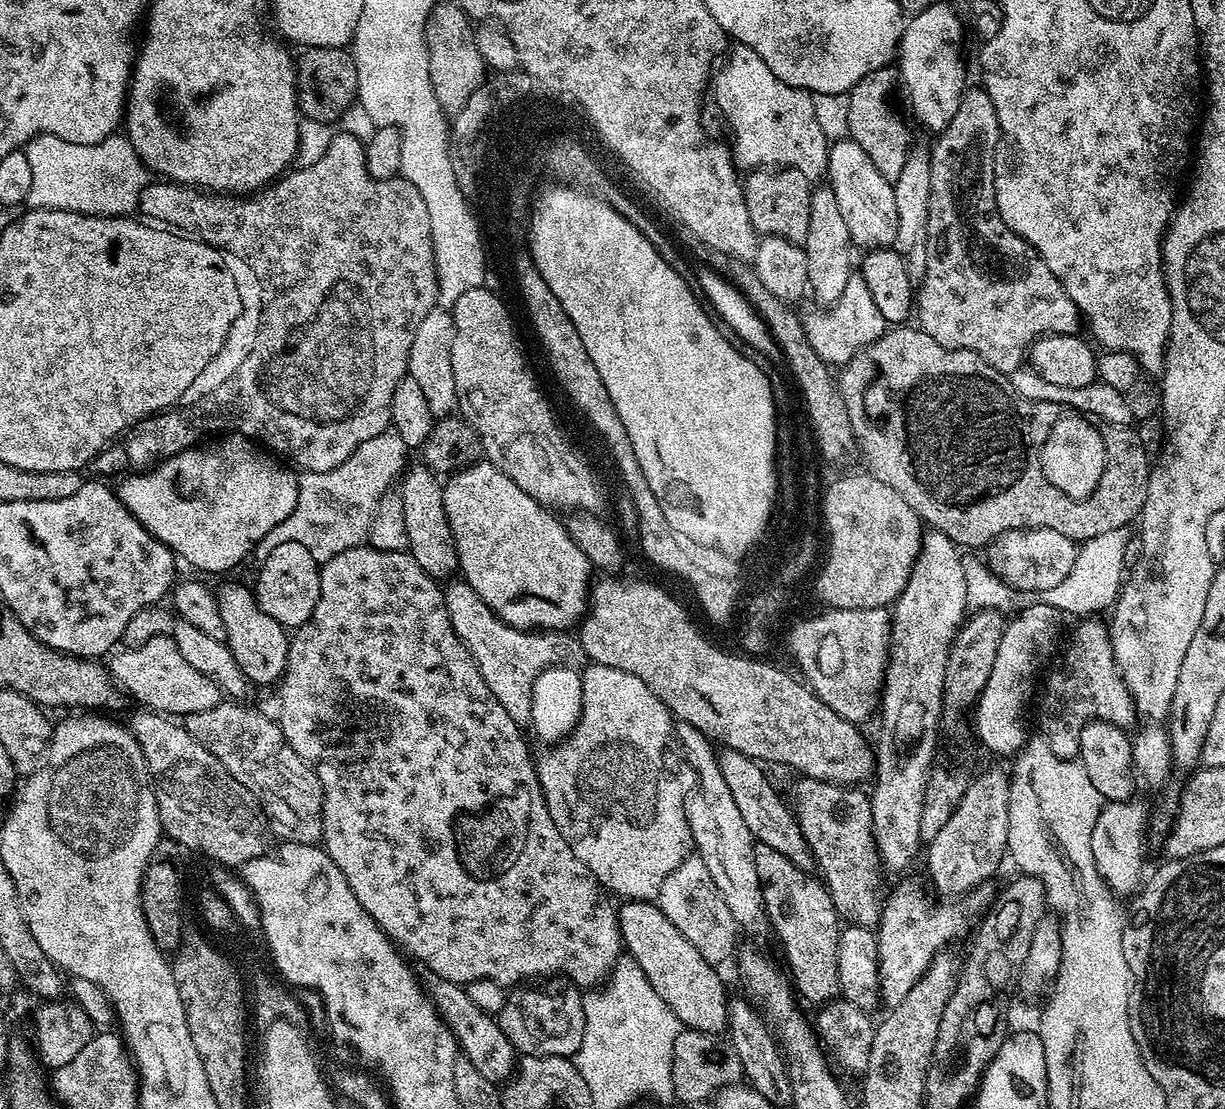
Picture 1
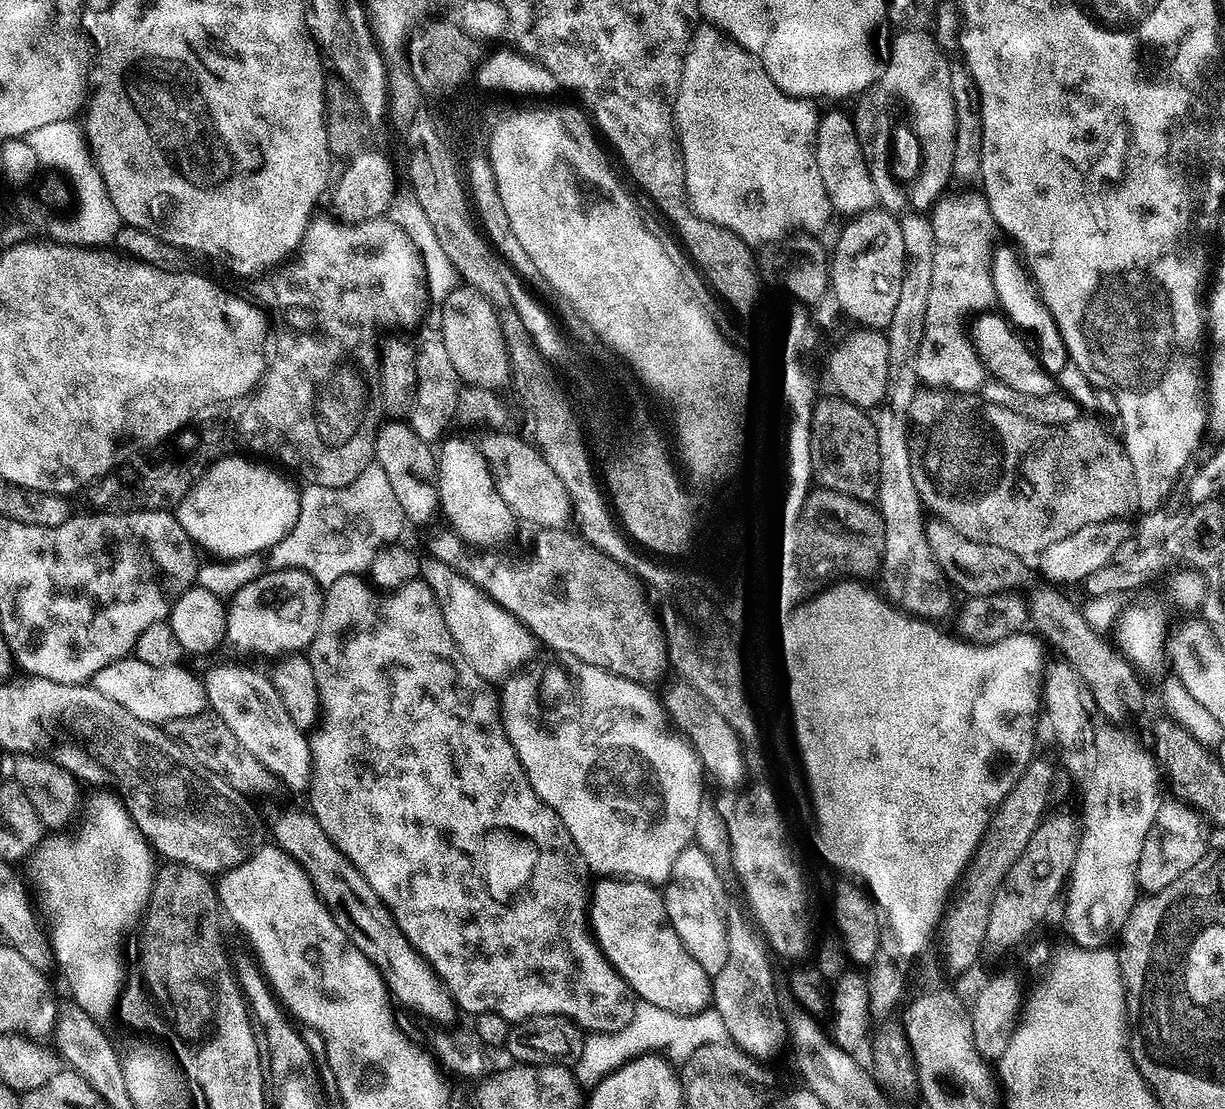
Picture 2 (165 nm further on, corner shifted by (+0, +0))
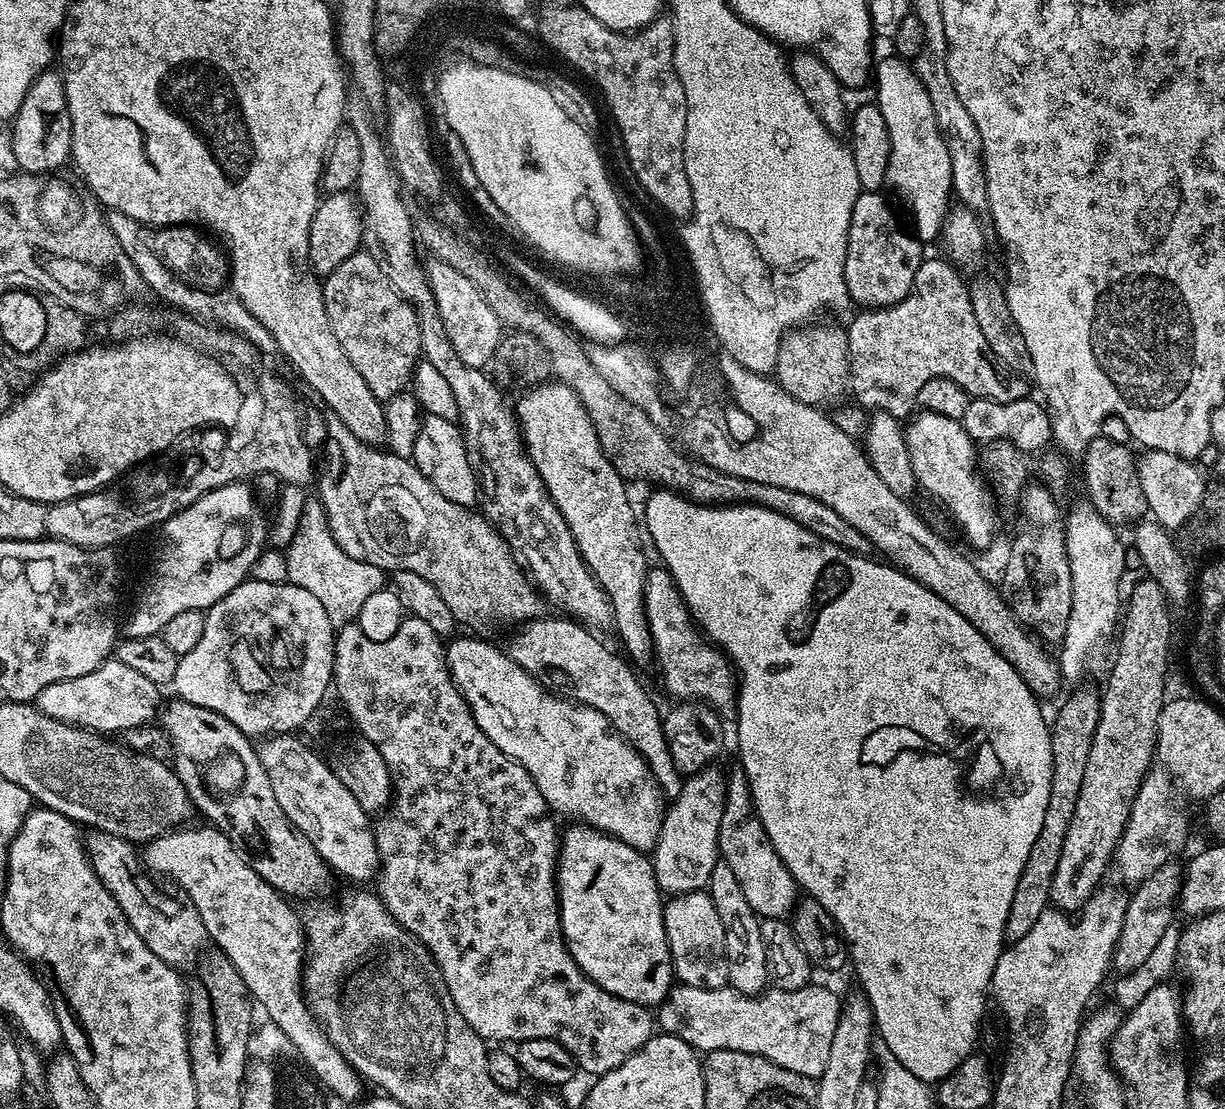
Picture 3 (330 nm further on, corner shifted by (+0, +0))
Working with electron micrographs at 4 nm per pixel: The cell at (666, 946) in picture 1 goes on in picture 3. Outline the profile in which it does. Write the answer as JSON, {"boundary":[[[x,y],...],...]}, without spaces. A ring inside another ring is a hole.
{"boundary":[[[576,822],[571,826],[573,828],[568,828],[565,832],[563,829],[562,839],[558,844],[558,863],[556,866],[556,886],[560,898],[560,929],[564,935],[566,946],[570,950],[574,962],[578,962],[581,970],[595,984],[602,986],[602,990],[606,990],[618,998],[626,998],[626,1002],[634,1002],[645,1006],[659,1006],[674,987],[674,973],[672,971],[670,946],[666,938],[666,926],[664,925],[665,901],[662,899],[662,893],[652,869],[652,860],[645,853],[639,852],[634,846],[630,846],[613,836],[608,836],[604,832],[597,832],[595,828],[590,828],[583,822]]]}

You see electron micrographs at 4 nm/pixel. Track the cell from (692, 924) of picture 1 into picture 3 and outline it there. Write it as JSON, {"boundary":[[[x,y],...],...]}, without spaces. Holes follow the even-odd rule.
{"boundary":[[[707,891],[671,897],[664,906],[664,925],[672,955],[672,971],[680,984],[699,988],[729,987],[722,918],[718,918],[718,910]]]}

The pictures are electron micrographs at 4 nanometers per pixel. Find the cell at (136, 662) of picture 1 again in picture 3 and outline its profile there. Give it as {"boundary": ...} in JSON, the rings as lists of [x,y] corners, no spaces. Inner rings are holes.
{"boundary":[[[109,658],[90,674],[82,674],[82,678],[70,678],[46,686],[46,690],[36,695],[34,704],[42,714],[64,724],[77,724],[79,728],[101,734],[120,734],[129,728],[143,728],[157,719],[162,704],[160,692],[150,678],[130,670],[130,666],[122,666],[118,659]]]}

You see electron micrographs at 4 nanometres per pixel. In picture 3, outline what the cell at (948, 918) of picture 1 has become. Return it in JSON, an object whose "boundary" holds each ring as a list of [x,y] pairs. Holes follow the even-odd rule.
{"boundary":[[[680,984],[658,1006],[658,1028],[661,1033],[682,1038],[700,1054],[738,1050],[818,1080],[826,1070],[829,1043],[833,1041],[841,1007],[839,995],[815,984],[798,990],[772,986],[759,996],[747,996],[731,986],[699,988]]]}

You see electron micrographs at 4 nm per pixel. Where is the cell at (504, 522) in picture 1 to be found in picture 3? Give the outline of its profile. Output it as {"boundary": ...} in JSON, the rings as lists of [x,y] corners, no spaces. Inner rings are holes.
{"boundary":[[[425,415],[420,421],[412,460],[416,469],[435,486],[438,494],[442,494],[442,498],[451,504],[475,505],[476,496],[478,500],[478,472],[475,467],[472,469],[473,461],[457,421]]]}

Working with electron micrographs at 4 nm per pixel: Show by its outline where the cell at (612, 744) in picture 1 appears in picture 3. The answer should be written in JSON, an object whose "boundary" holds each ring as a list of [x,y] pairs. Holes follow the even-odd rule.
{"boundary":[[[459,636],[449,639],[446,644],[448,672],[452,676],[453,682],[456,683],[457,690],[464,695],[464,701],[470,706],[470,710],[474,714],[474,722],[478,722],[478,726],[486,734],[486,738],[490,738],[490,742],[494,742],[494,746],[498,746],[498,750],[505,752],[510,759],[517,760],[528,771],[530,778],[534,778],[542,798],[553,813],[559,814],[561,812],[564,816],[573,816],[571,818],[573,821],[583,822],[588,827],[595,828],[597,832],[604,832],[608,836],[618,838],[622,842],[634,846],[639,852],[651,853],[657,842],[659,842],[660,827],[663,825],[666,811],[666,797],[656,784],[656,779],[652,777],[652,772],[648,769],[647,762],[623,740],[619,732],[613,728],[611,722],[598,710],[594,710],[585,704],[578,704],[576,701],[567,699],[557,693],[549,692],[529,672],[522,670],[522,666],[514,663],[508,657],[507,651],[500,649],[499,652],[494,645],[487,644],[484,640],[475,640],[472,636]]]}

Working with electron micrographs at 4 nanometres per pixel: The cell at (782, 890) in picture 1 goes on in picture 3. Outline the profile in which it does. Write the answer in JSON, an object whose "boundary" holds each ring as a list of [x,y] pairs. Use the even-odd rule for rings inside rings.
{"boundary":[[[739,766],[733,768],[733,772],[729,771],[727,773],[725,808],[722,810],[720,826],[719,855],[730,866],[730,870],[734,870],[738,883],[742,885],[742,891],[746,893],[746,902],[750,902],[750,906],[756,911],[757,916],[761,918],[787,917],[798,903],[796,879],[792,877],[790,870],[782,862],[782,858],[778,858],[778,850],[774,850],[774,846],[770,842],[770,838],[754,810],[750,786],[748,785],[744,769]]]}

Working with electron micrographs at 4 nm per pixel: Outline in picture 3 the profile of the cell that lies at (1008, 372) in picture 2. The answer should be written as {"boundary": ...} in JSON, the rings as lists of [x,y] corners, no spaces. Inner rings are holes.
{"boundary":[[[921,259],[902,302],[889,308],[857,311],[852,325],[847,325],[850,392],[867,410],[907,417],[916,404],[918,390],[939,376],[962,386],[972,398],[1014,402],[1029,395],[1027,379],[1009,375],[986,351],[982,330],[978,330],[968,301],[966,280],[947,259],[939,259]]]}

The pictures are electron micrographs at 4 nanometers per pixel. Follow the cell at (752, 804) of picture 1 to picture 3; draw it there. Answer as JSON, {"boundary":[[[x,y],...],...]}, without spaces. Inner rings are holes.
{"boundary":[[[547,382],[528,388],[529,392],[514,405],[514,416],[518,421],[520,434],[528,459],[536,468],[540,480],[549,498],[556,504],[578,546],[580,556],[598,581],[601,590],[608,595],[612,603],[614,632],[620,635],[624,643],[622,652],[637,669],[651,665],[654,660],[652,635],[648,629],[648,619],[644,613],[644,587],[648,581],[650,561],[644,557],[644,548],[640,545],[642,528],[638,523],[638,512],[632,509],[628,501],[626,481],[620,476],[607,453],[600,448],[598,434],[587,416],[580,396],[570,386],[559,382]]]}

